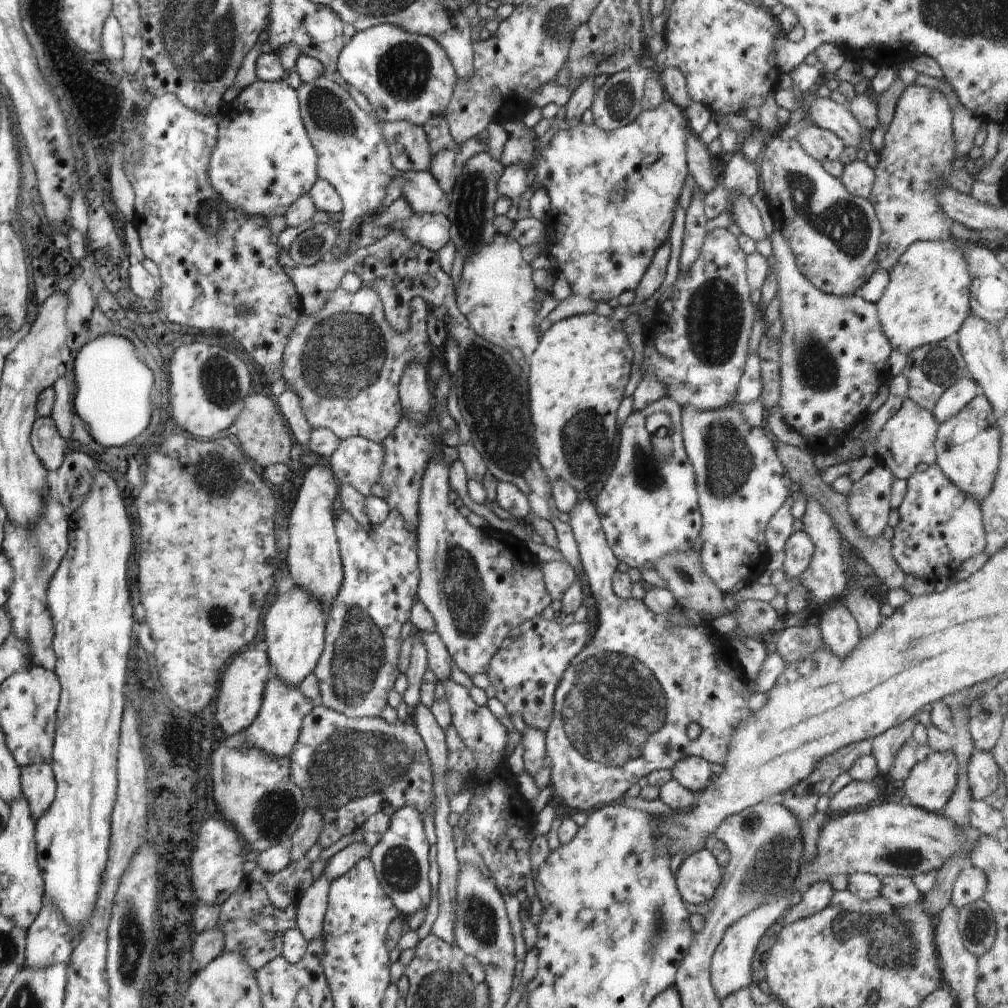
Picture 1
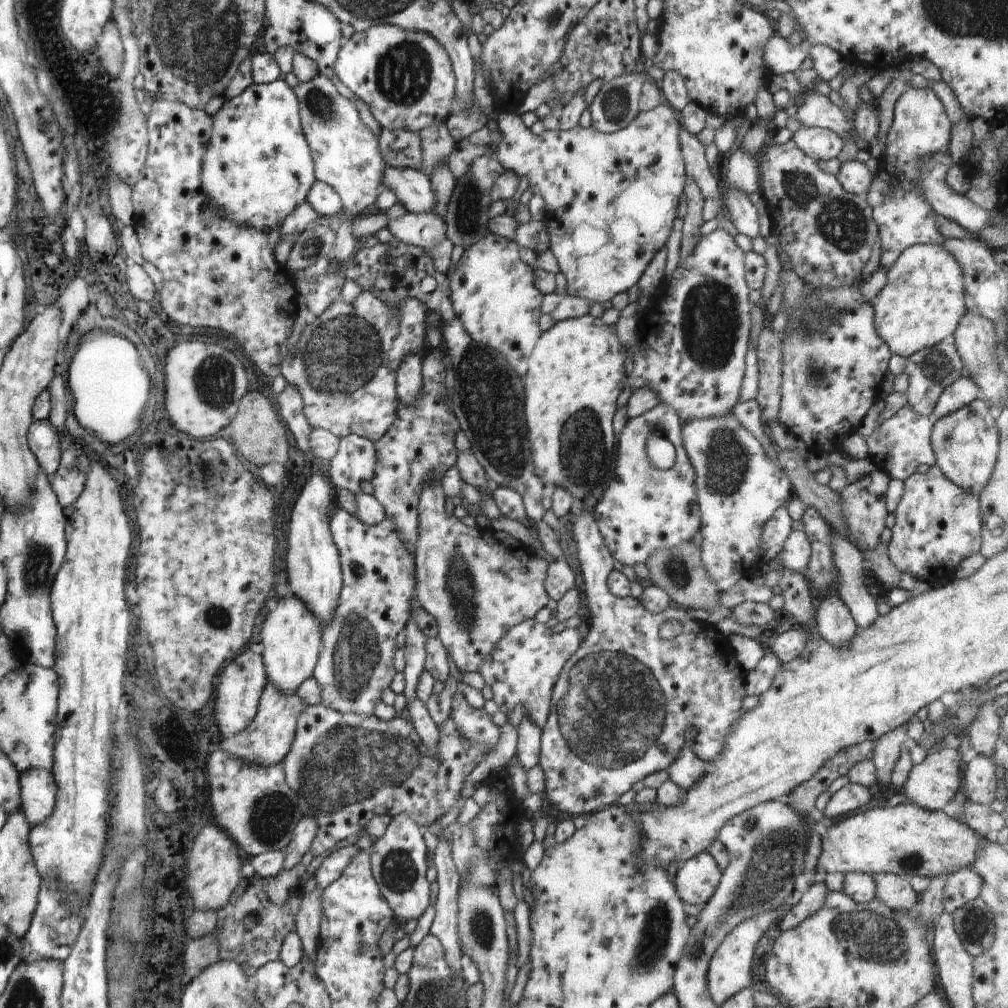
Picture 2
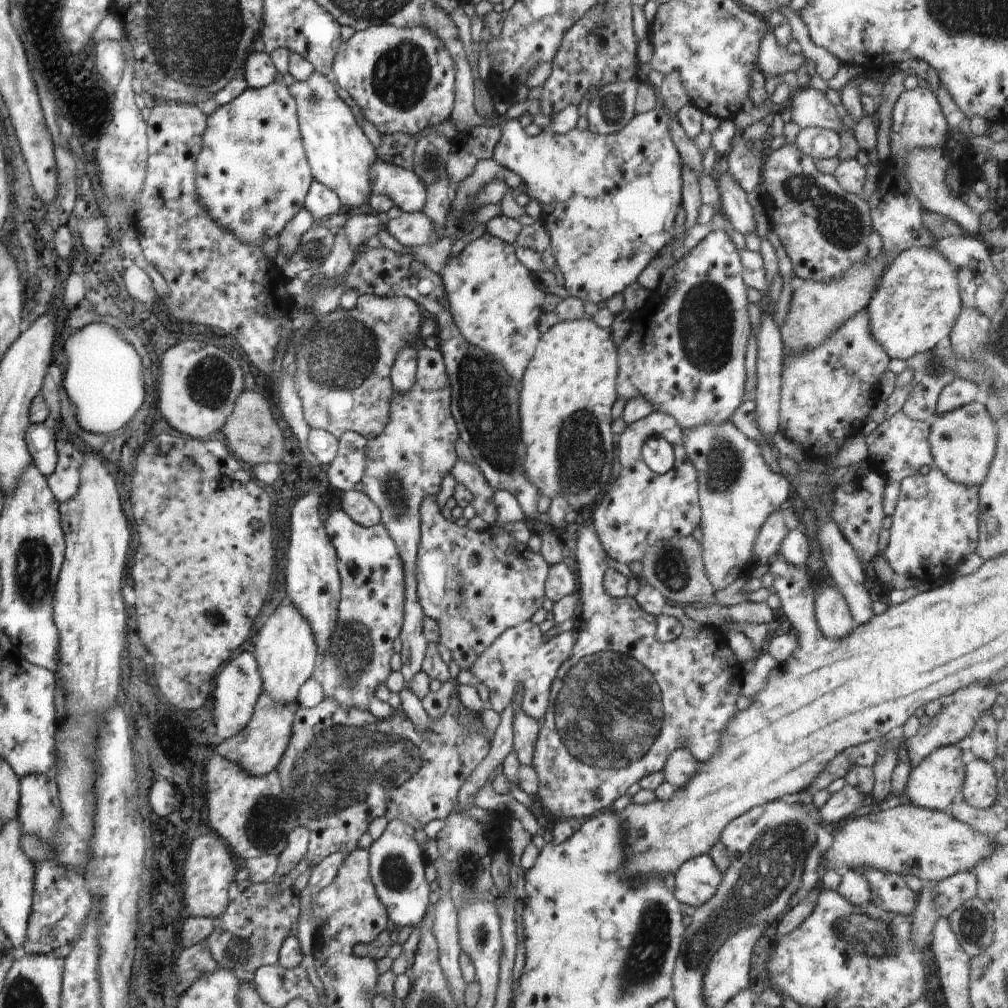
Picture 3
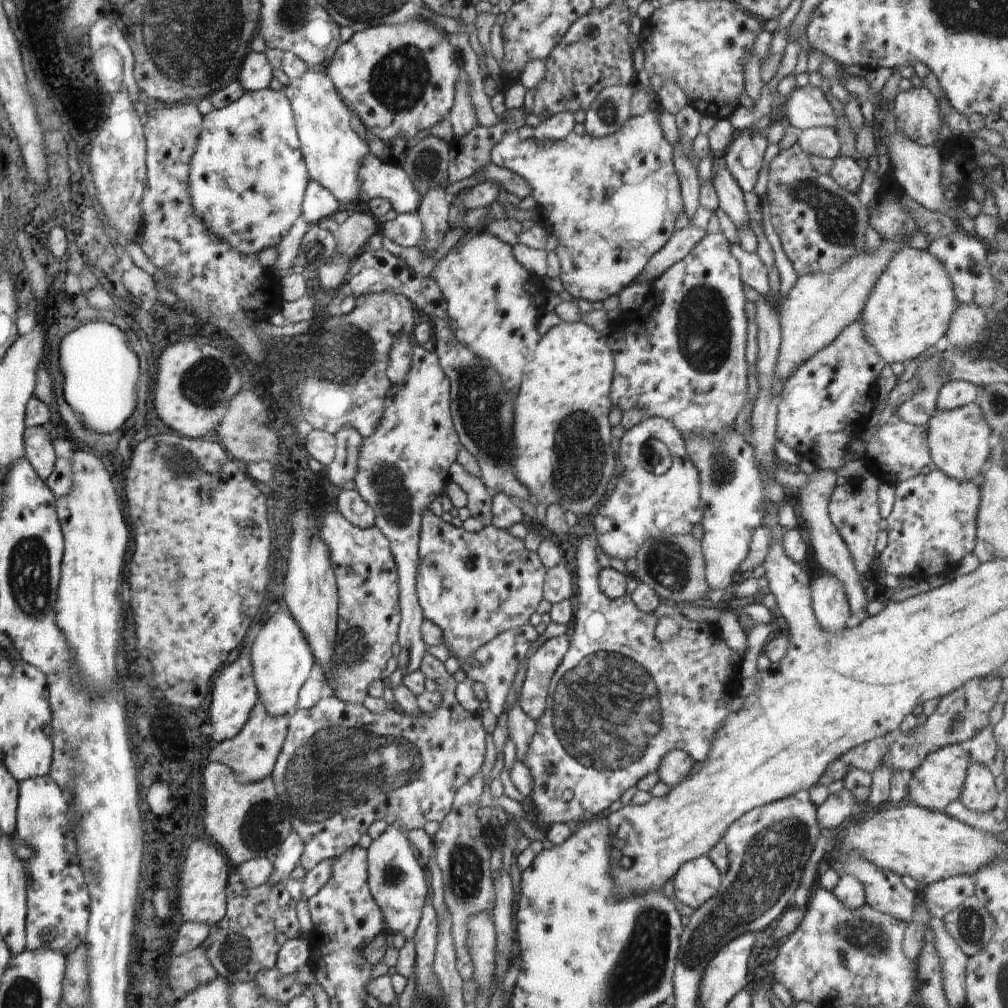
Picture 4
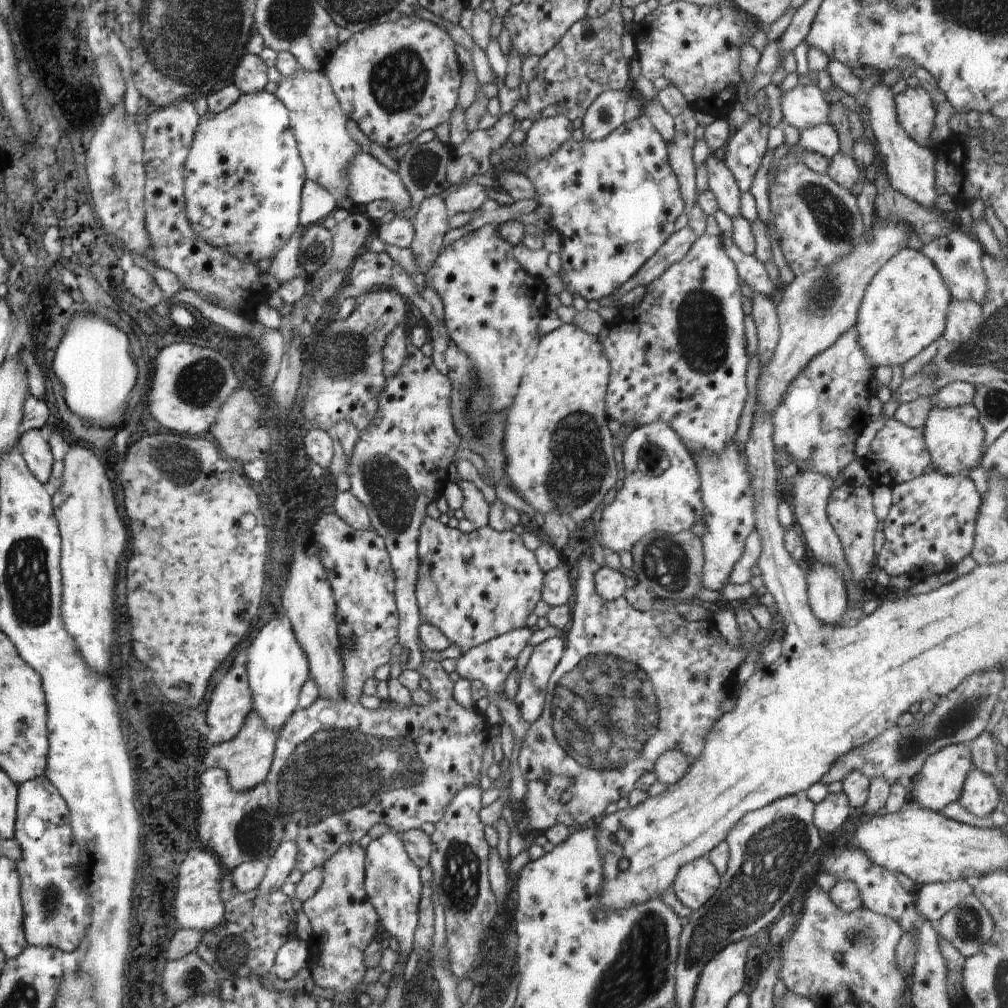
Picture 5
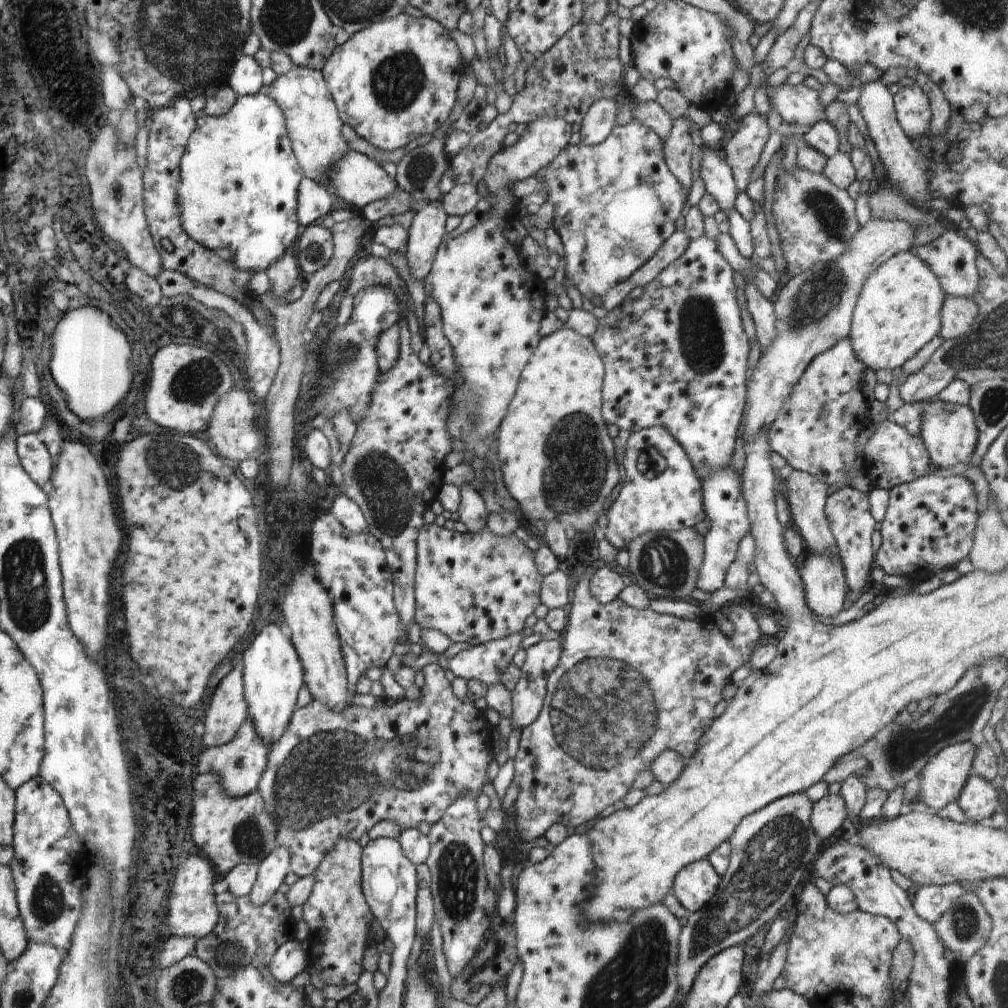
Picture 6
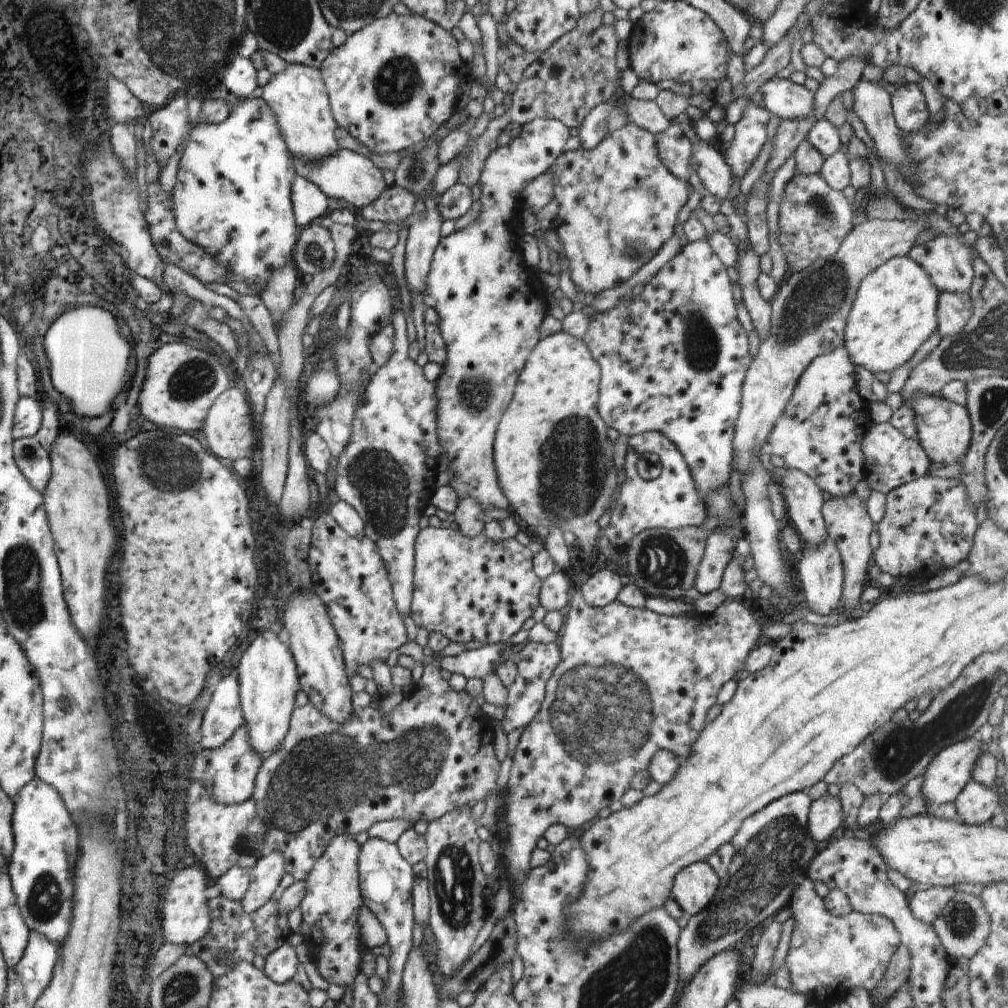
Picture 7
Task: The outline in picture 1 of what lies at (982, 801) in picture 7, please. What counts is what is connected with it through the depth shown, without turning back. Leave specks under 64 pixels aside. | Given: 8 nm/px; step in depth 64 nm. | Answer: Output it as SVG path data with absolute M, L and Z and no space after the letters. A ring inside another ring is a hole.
M980 751L969 758L968 782L974 801L984 801L998 788L998 770L991 752Z

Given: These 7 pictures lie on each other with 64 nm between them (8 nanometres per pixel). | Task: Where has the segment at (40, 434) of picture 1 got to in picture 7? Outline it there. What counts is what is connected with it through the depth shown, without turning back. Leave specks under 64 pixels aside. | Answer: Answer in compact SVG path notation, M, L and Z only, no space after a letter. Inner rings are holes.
M34 438L14 440L14 459L37 491L44 492L51 477L51 458L49 452Z

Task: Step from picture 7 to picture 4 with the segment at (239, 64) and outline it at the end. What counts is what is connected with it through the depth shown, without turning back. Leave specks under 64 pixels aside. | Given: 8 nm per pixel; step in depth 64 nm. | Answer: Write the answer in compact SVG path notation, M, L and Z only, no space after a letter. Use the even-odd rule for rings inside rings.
M251 51L243 60L237 79L245 91L259 91L272 82L272 69L264 53Z

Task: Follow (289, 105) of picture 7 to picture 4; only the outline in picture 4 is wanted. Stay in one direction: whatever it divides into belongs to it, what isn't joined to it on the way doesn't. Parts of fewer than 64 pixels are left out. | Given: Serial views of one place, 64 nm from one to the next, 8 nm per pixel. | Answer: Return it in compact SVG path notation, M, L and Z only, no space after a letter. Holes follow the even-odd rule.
M308 70L301 77L291 80L289 85L284 85L281 91L293 110L300 150L310 180L332 192L343 208L351 209L360 198L358 170L364 156L370 154L367 140L356 134L355 127L350 123L351 111L325 73Z

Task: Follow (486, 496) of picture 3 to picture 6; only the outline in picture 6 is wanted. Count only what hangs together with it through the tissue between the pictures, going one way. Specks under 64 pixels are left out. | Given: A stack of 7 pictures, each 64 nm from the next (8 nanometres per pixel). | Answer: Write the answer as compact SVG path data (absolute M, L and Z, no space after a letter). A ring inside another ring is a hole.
M464 483L459 488L461 501L458 507L459 520L466 526L469 533L480 532L487 526L489 513L484 501L474 485Z

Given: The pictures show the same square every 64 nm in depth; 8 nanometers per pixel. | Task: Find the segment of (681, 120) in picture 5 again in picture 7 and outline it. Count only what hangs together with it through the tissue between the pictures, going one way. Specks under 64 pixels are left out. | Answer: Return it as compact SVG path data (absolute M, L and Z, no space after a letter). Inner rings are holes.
M668 125L655 135L658 156L673 175L688 182L691 167L691 142L678 125Z

